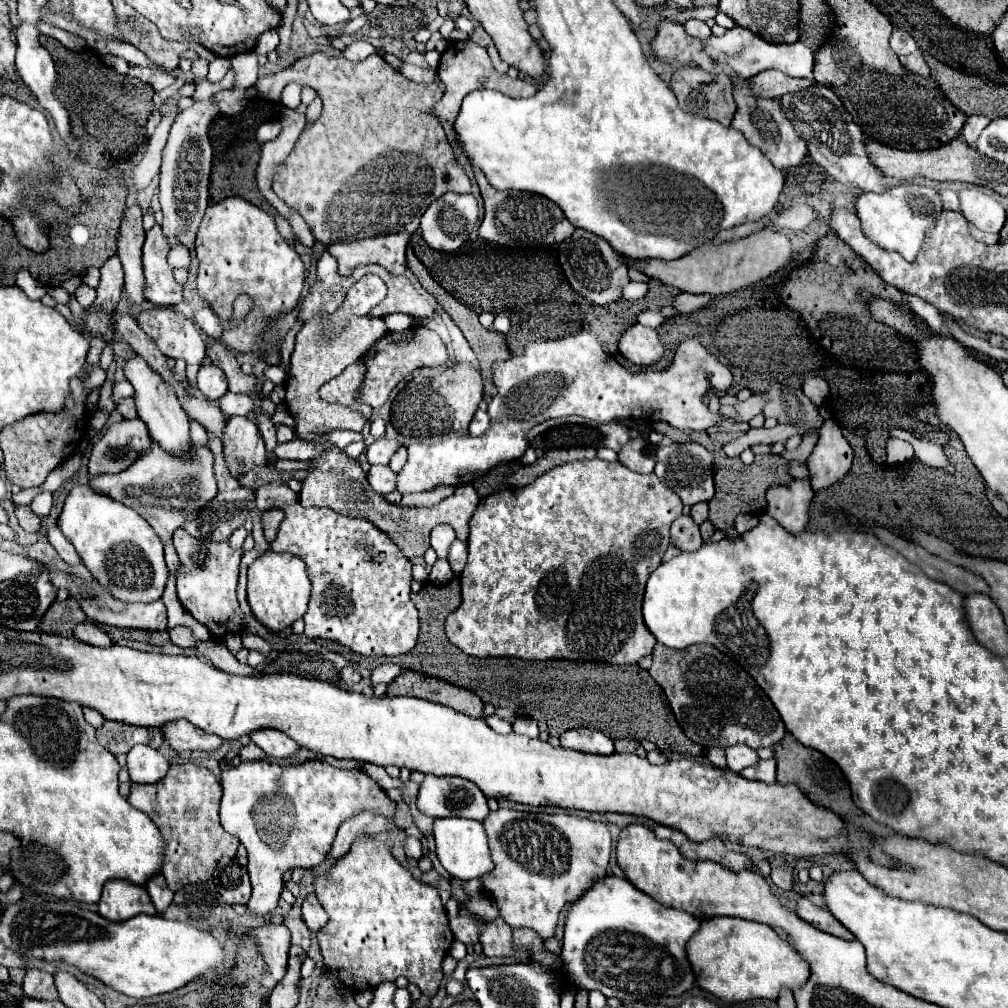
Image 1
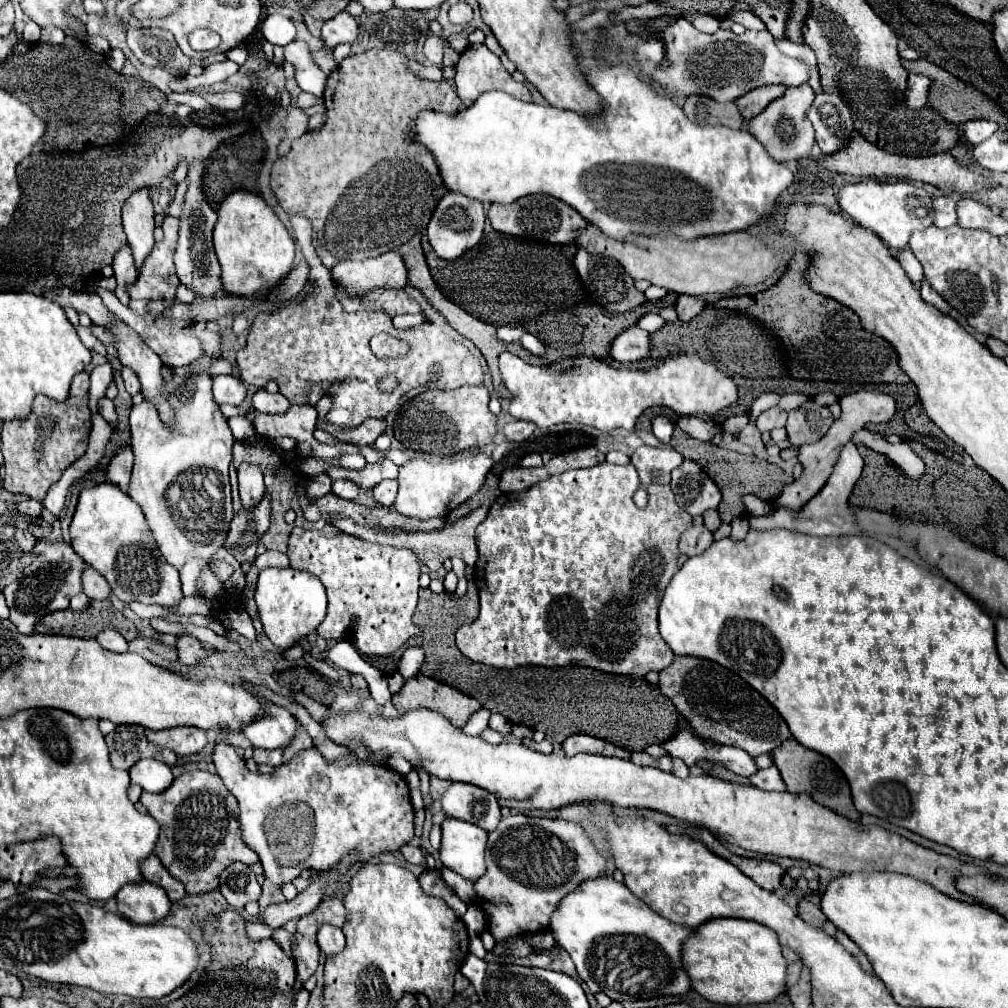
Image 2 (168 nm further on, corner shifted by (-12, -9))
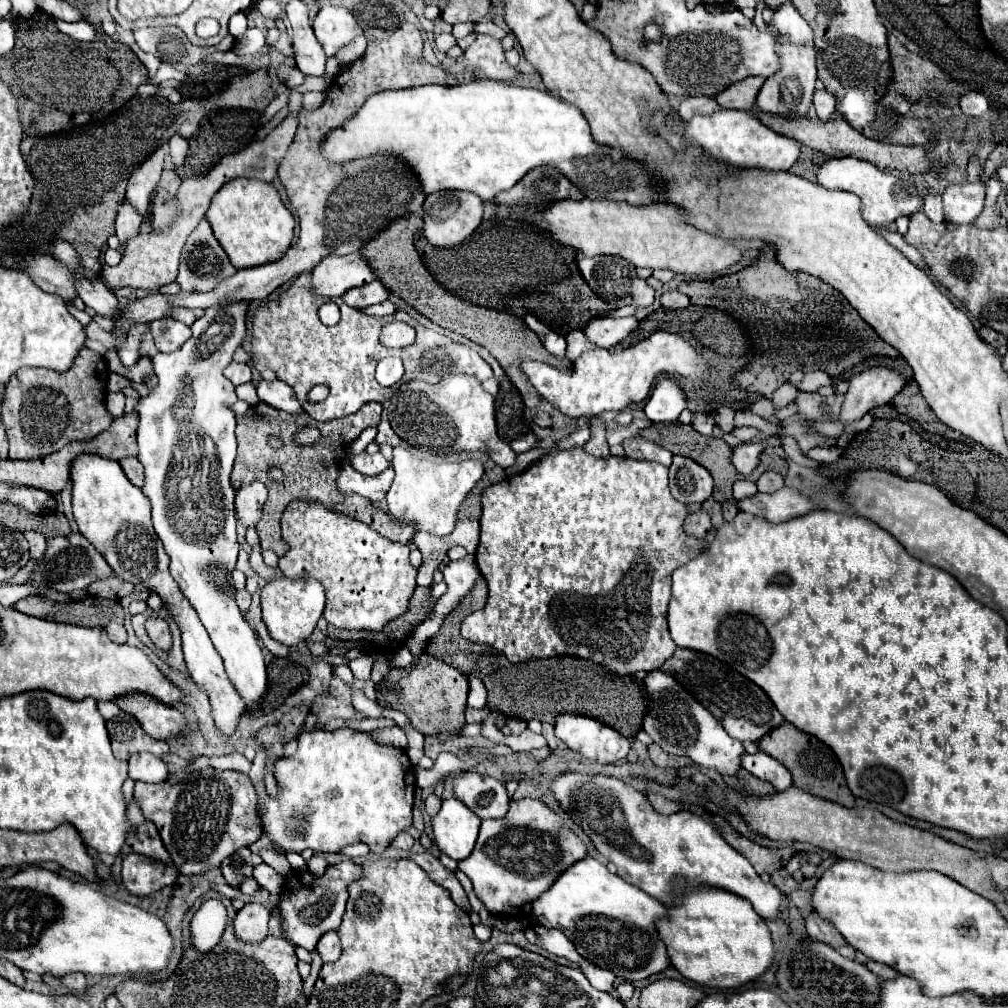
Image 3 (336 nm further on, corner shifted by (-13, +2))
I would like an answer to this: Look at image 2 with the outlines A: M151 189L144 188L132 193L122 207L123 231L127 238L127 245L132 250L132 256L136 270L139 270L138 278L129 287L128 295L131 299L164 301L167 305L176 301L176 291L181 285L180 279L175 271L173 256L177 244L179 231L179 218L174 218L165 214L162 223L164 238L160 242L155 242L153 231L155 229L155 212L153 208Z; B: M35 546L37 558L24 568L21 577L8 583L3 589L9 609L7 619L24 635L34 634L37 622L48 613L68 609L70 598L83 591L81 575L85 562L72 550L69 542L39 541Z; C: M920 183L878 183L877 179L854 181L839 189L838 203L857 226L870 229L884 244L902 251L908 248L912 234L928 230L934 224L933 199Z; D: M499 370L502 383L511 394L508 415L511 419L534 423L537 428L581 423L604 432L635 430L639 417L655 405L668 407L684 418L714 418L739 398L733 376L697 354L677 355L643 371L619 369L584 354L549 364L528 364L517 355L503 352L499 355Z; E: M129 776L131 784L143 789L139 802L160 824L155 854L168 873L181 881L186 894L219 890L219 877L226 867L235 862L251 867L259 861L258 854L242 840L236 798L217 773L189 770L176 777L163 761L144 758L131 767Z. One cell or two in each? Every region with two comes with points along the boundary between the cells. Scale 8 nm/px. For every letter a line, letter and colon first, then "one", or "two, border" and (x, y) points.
A: two, border (155, 242), (147, 256), (138, 269)
B: one
C: one
D: one
E: two, border (176, 777), (160, 792), (143, 792)

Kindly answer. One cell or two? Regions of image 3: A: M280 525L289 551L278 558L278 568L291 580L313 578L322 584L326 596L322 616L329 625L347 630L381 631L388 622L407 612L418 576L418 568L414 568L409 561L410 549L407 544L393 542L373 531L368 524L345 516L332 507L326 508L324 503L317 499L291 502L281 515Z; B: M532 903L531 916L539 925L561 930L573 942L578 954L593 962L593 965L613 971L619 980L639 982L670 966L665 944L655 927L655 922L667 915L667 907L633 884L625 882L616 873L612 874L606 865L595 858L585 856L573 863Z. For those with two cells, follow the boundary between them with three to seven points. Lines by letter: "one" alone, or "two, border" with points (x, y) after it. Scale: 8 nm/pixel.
A: one
B: one

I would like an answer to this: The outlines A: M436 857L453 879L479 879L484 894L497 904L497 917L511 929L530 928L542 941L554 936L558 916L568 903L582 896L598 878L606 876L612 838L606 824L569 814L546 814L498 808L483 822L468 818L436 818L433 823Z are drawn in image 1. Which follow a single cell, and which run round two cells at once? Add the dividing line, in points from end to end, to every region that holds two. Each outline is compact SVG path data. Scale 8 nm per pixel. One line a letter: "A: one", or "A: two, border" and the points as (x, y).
A: two, border (482, 822), (492, 866), (478, 878)

